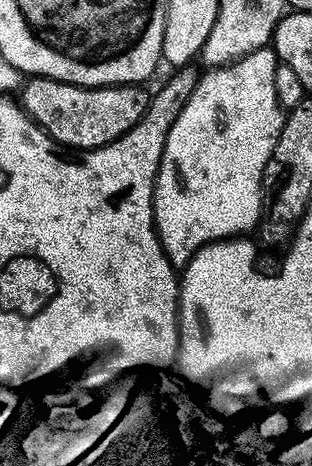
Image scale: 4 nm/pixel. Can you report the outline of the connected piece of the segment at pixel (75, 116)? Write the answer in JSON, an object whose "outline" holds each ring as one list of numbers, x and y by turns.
{"outline":[[45,76,23,81,18,103,27,116,43,128,57,144,68,150,101,148,125,136,144,117,149,93,135,84,115,84,105,88,83,88,70,82,58,82]]}

